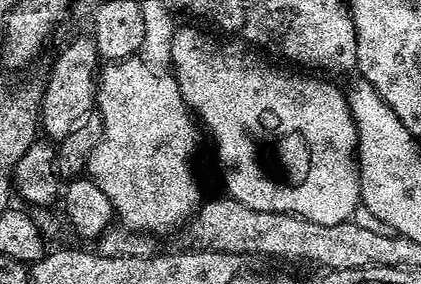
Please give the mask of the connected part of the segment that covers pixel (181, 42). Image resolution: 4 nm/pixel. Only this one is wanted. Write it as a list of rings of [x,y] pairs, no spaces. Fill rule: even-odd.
[[[179,26],[177,30],[174,32],[174,36],[172,37],[172,53],[170,54],[170,67],[172,68],[172,74],[174,80],[178,82],[178,88],[180,89],[180,93],[184,97],[184,101],[186,102],[187,107],[190,108],[191,112],[200,120],[201,126],[205,128],[207,127],[210,130],[210,135],[214,138],[214,151],[218,154],[218,163],[222,166],[222,183],[226,186],[225,194],[229,196],[229,198],[235,199],[236,201],[240,201],[240,205],[248,205],[248,209],[256,209],[257,211],[263,211],[264,213],[282,213],[284,215],[298,215],[302,219],[307,219],[308,221],[316,221],[316,225],[340,225],[341,223],[347,222],[351,218],[350,215],[354,210],[359,210],[360,200],[362,194],[360,193],[360,181],[358,180],[358,164],[356,162],[356,152],[358,149],[358,134],[356,133],[356,125],[352,121],[350,106],[346,101],[346,91],[343,88],[338,88],[336,84],[329,83],[329,78],[319,77],[314,73],[299,73],[294,69],[286,69],[290,71],[281,71],[278,67],[273,67],[270,63],[265,63],[264,60],[261,59],[263,56],[259,54],[257,50],[248,49],[247,44],[241,41],[230,41],[234,43],[221,43],[218,39],[213,39],[210,35],[205,35],[202,31],[197,31],[194,27],[182,27]]]

